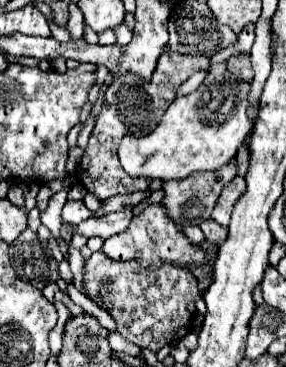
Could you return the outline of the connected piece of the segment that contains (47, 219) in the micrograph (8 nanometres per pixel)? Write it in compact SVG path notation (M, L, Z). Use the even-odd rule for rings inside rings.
M70 173L66 175L66 183L68 183L68 185L66 185L62 191L58 191L56 195L52 195L48 209L42 211L42 225L46 225L46 227L50 229L50 233L58 240L62 240L60 236L62 217L60 217L60 213L62 213L62 207L64 207L64 203L66 203L66 193L68 193L68 189L74 185L74 179L70 177Z

